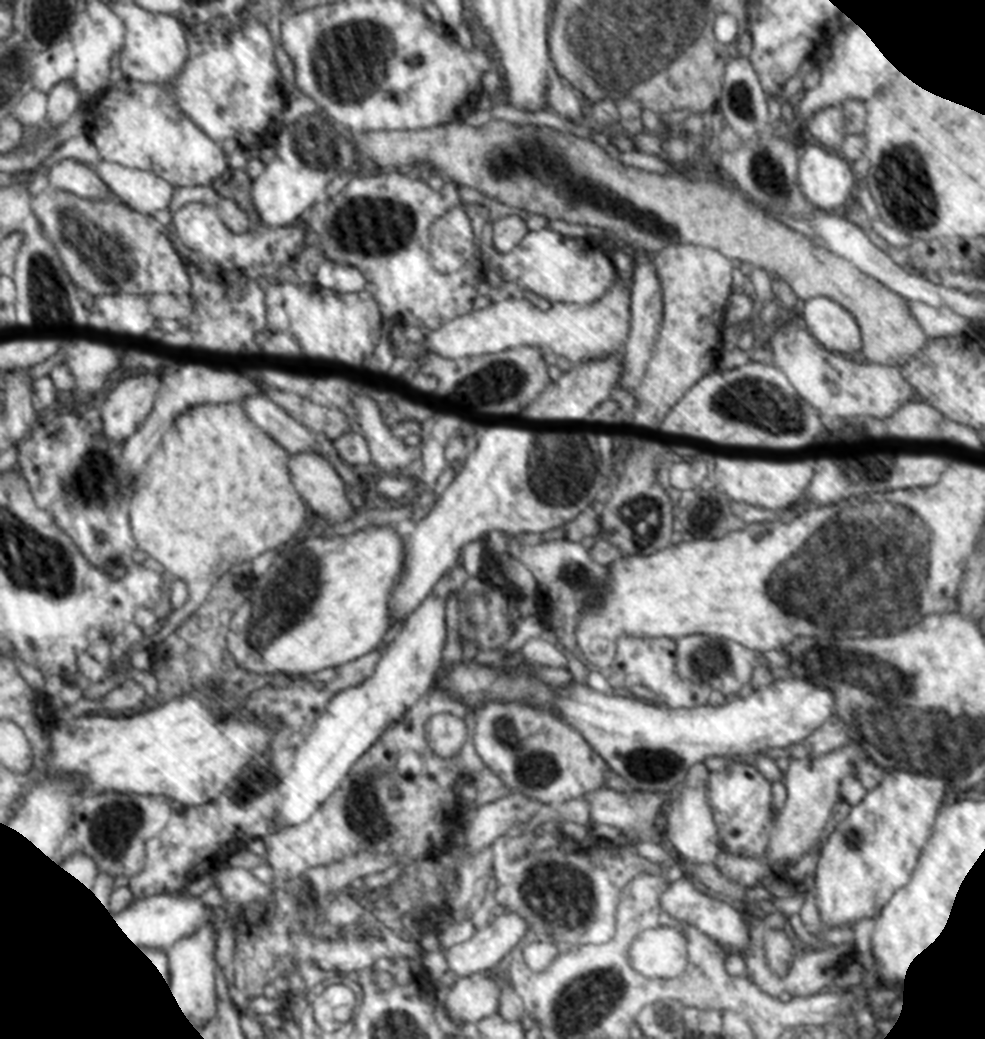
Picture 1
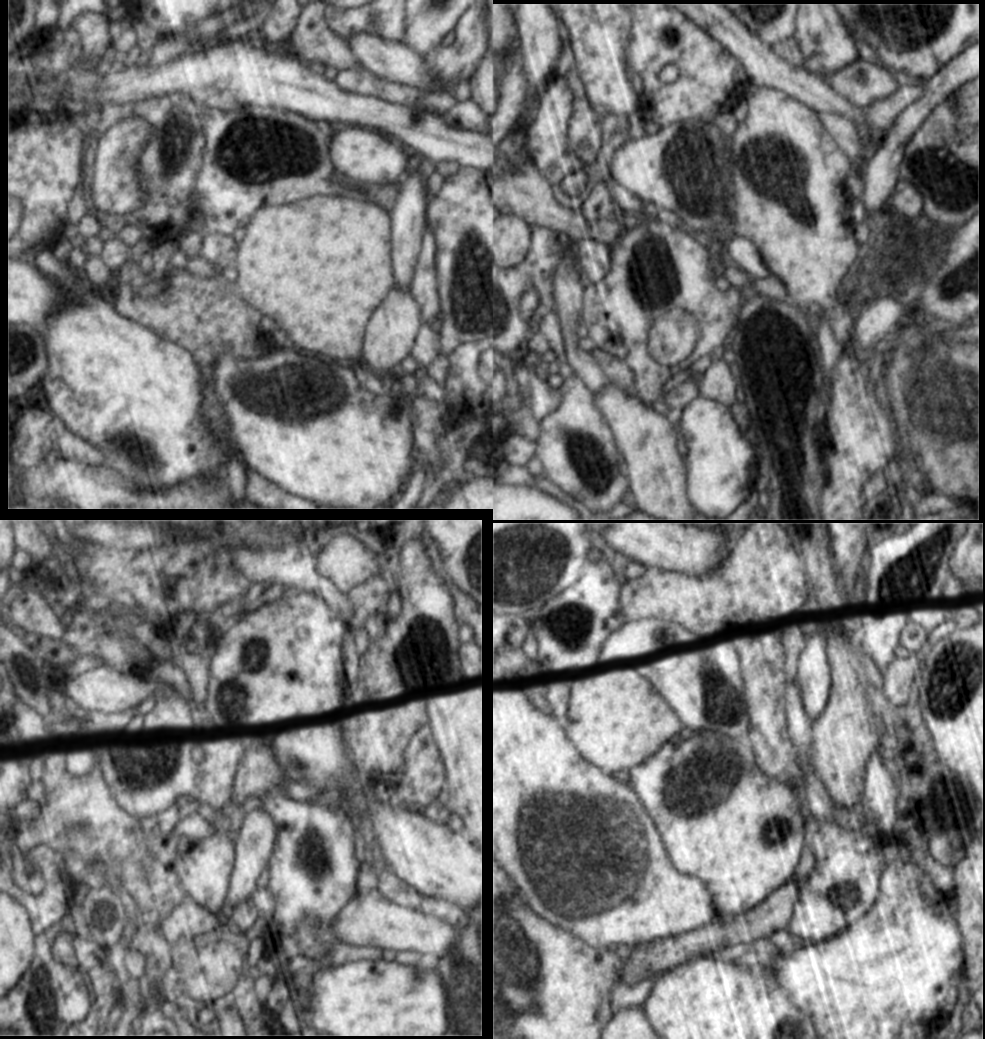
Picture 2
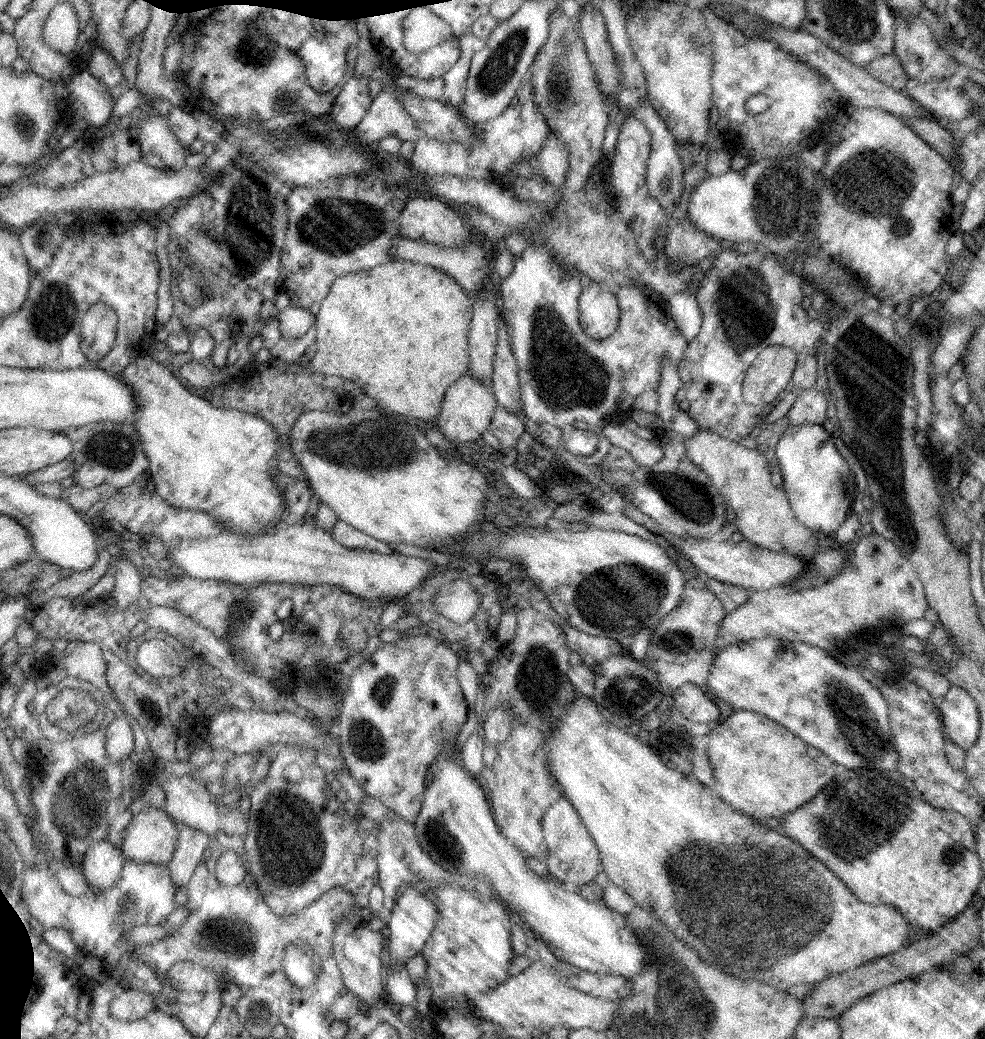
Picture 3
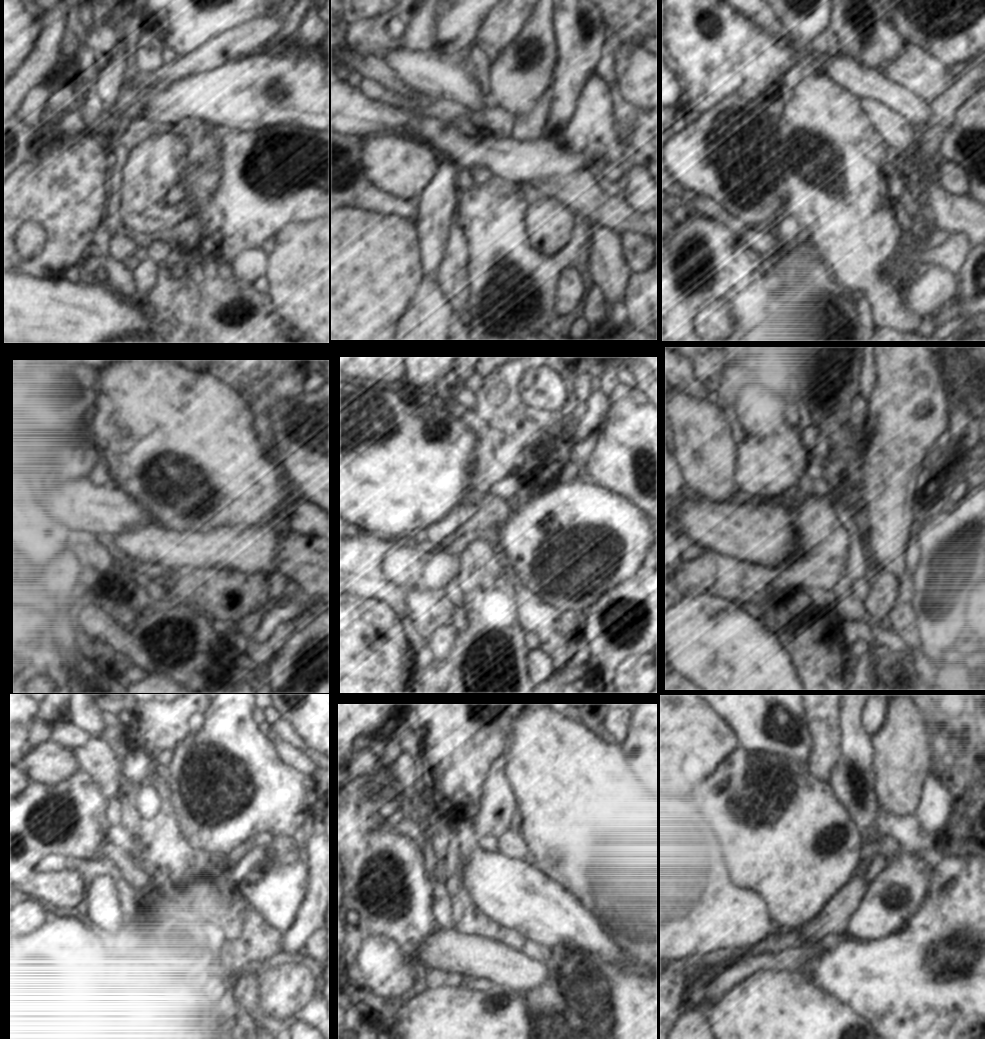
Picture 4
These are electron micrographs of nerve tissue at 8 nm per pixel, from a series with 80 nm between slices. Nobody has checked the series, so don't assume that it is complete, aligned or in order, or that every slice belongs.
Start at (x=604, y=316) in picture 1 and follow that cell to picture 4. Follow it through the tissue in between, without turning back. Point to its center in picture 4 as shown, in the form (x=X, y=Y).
(x=704, y=448)

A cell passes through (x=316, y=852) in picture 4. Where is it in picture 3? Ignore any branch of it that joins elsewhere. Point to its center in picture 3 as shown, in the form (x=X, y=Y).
(x=414, y=915)

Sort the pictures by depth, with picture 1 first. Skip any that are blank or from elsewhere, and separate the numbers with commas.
1, 3, 2, 4

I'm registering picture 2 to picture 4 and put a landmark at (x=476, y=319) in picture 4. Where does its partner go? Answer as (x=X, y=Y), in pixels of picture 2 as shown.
(x=447, y=316)

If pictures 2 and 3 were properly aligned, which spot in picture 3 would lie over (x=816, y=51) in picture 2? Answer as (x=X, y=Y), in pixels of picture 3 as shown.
(x=916, y=72)

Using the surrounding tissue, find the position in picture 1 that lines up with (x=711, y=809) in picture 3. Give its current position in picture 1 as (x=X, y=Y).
(x=770, y=533)

